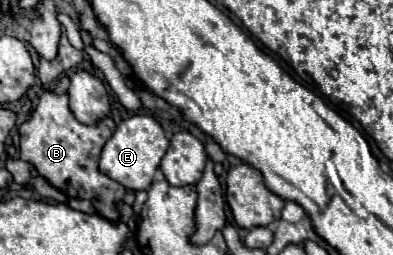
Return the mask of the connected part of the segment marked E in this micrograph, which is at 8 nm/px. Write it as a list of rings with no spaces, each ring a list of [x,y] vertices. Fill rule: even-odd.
[[[132,115],[116,127],[114,135],[104,145],[100,157],[100,171],[110,179],[122,183],[126,189],[144,191],[150,187],[166,149],[168,149],[168,139],[160,123],[152,115]]]

